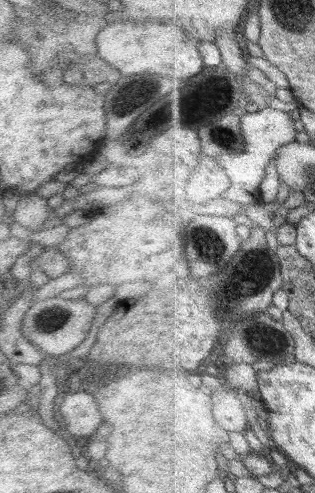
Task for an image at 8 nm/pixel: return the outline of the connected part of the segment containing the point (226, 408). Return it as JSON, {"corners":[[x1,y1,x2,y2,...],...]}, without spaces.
{"corners":[[225,385,223,388,217,388,211,392,211,395,213,416,221,428,224,428,228,433,243,433,250,428,246,412,231,388]]}

